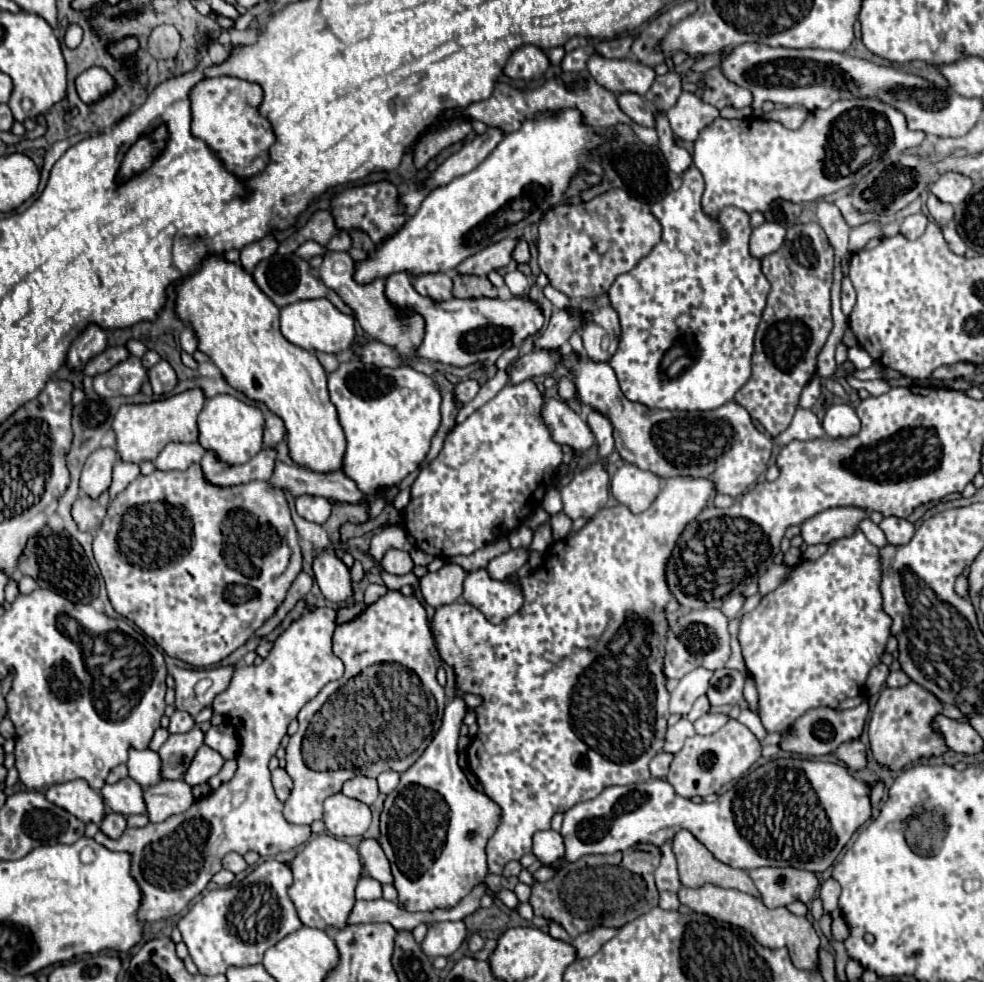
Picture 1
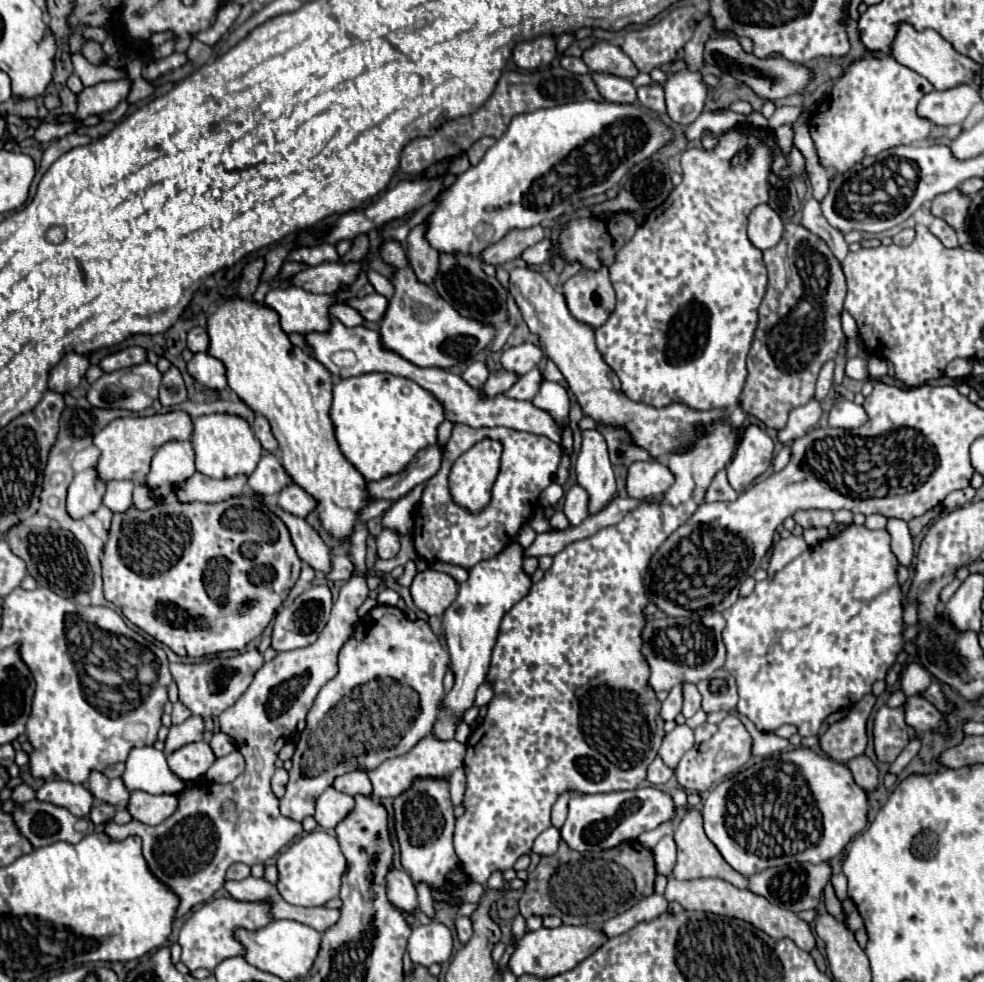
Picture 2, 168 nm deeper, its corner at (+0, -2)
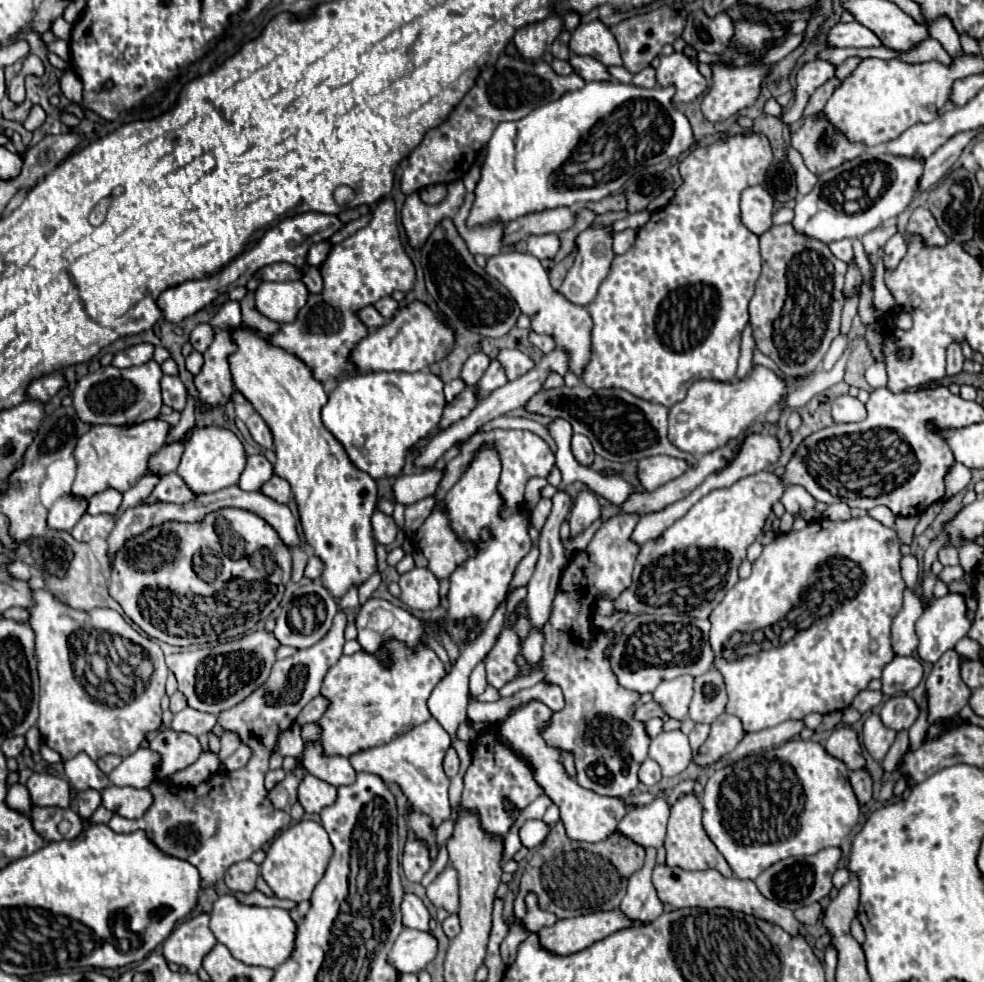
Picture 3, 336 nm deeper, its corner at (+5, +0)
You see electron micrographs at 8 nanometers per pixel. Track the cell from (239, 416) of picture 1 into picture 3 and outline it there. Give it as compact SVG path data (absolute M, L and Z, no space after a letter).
M215 425L195 427L185 445L177 473L183 477L183 481L189 485L189 489L193 489L193 493L201 495L201 493L213 493L213 491L221 491L225 487L237 485L239 477L245 469L245 463L247 463L245 447L233 431L229 431L225 427L215 427Z

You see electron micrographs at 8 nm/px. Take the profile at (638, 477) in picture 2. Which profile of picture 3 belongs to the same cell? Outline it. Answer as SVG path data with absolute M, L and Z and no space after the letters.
M655 455L645 457L637 463L637 479L643 489L657 489L671 479L677 479L681 473L685 473L689 467L681 459Z

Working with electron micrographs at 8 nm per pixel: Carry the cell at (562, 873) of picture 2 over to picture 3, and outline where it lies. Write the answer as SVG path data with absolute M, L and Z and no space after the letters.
M557 823L551 827L547 839L533 853L523 871L521 889L515 897L515 917L523 919L527 915L527 893L535 893L539 899L539 907L543 911L555 913L559 919L589 915L595 911L613 911L619 907L621 899L627 893L629 877L641 871L643 861L643 847L633 841L629 845L629 839L621 833L613 833L599 843L569 841L569 837L565 837L563 825Z

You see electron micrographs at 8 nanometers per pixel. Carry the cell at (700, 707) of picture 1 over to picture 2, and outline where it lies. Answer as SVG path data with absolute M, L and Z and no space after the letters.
M682 683L682 697L684 697L684 703L682 703L682 715L688 719L692 717L698 709L700 709L700 693L696 689L694 683Z

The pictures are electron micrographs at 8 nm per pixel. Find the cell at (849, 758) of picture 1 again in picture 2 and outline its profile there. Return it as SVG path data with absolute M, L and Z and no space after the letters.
M860 755L852 761L846 763L848 769L852 771L854 775L854 781L866 791L866 793L872 793L878 789L878 769L876 765L866 757L866 755Z

